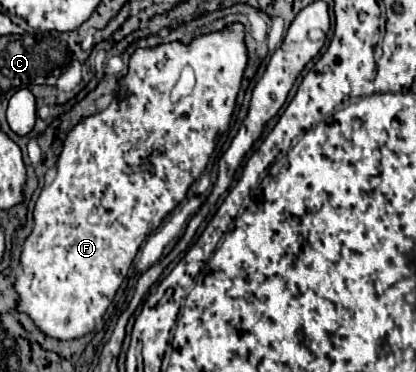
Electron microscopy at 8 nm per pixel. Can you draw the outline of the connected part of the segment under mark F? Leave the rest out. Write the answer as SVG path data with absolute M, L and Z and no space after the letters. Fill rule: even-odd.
M240 23L232 25L232 27L224 27L224 31L220 33L210 33L210 35L202 35L202 37L196 37L190 45L184 45L184 43L168 43L168 45L158 45L156 49L138 49L132 59L130 59L130 67L128 67L128 75L120 81L120 89L118 93L114 95L112 103L92 115L92 117L86 117L82 123L78 123L66 137L64 141L64 149L62 149L62 155L58 159L58 175L54 179L52 185L44 187L38 201L36 201L36 207L34 207L34 231L32 235L26 239L24 243L24 249L22 249L22 255L20 255L20 263L22 263L22 273L20 277L16 279L16 289L18 289L18 309L22 309L26 315L30 315L34 319L34 323L50 337L56 337L56 339L78 339L78 337L84 337L86 333L90 333L94 327L96 327L96 321L102 319L102 315L106 313L108 305L112 303L118 287L122 285L140 245L144 243L144 239L158 229L158 225L164 221L164 217L186 197L188 193L188 187L200 177L200 173L204 171L214 147L216 147L216 141L218 141L218 133L220 129L226 131L228 125L230 125L230 117L234 113L234 105L236 105L236 95L238 95L238 89L240 89L240 83L242 83L242 73L244 73L244 67L246 67L246 45L244 45L244 27ZM190 65L194 69L194 75L196 75L196 87L192 91L190 97L184 97L180 99L178 103L172 103L170 101L170 93L176 85L176 79L180 75L180 71Z

